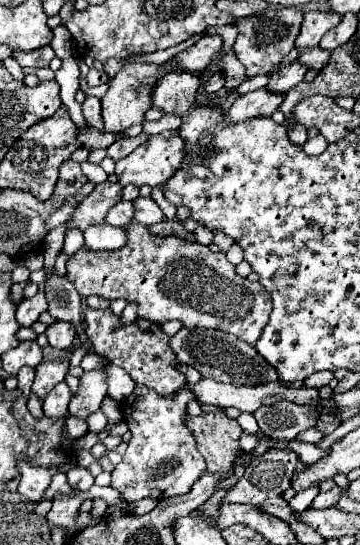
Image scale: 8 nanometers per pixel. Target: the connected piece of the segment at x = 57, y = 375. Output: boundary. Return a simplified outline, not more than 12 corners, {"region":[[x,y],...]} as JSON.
{"region":[[63,360],[41,362],[35,368],[33,392],[45,398],[69,370]]}

